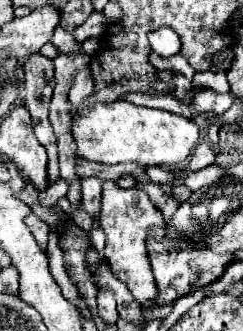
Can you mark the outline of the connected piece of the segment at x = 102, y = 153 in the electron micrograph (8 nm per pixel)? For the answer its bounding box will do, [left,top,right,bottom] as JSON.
[71,101,199,167]

